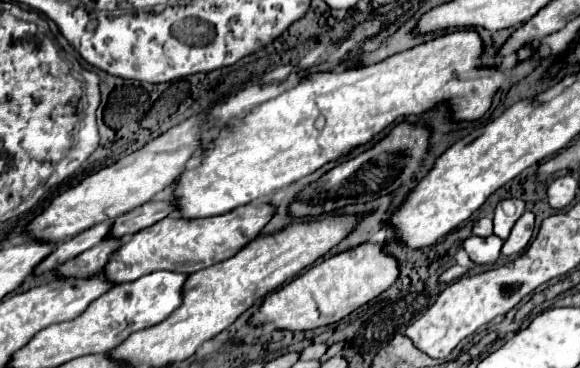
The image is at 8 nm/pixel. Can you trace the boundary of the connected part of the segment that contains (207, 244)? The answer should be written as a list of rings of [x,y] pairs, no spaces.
[[[248,203],[242,207],[236,207],[228,213],[216,215],[216,217],[204,217],[204,219],[184,219],[184,217],[166,217],[164,221],[158,221],[152,227],[146,227],[130,237],[108,261],[104,267],[106,279],[114,283],[126,283],[136,281],[142,275],[154,273],[154,271],[180,271],[180,273],[196,273],[204,267],[216,265],[232,255],[236,255],[244,243],[250,243],[258,233],[264,229],[264,225],[272,219],[276,213],[276,207],[272,203]]]

